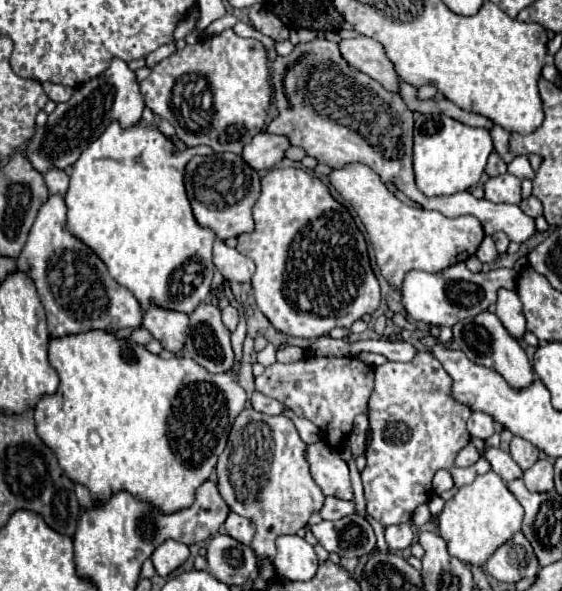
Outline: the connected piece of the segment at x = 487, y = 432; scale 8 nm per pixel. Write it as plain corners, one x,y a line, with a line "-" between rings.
473,411
469,421
467,421
467,431
473,435
473,437
479,437
479,439
489,439
495,431
495,423
493,423
493,417
483,413
483,411

